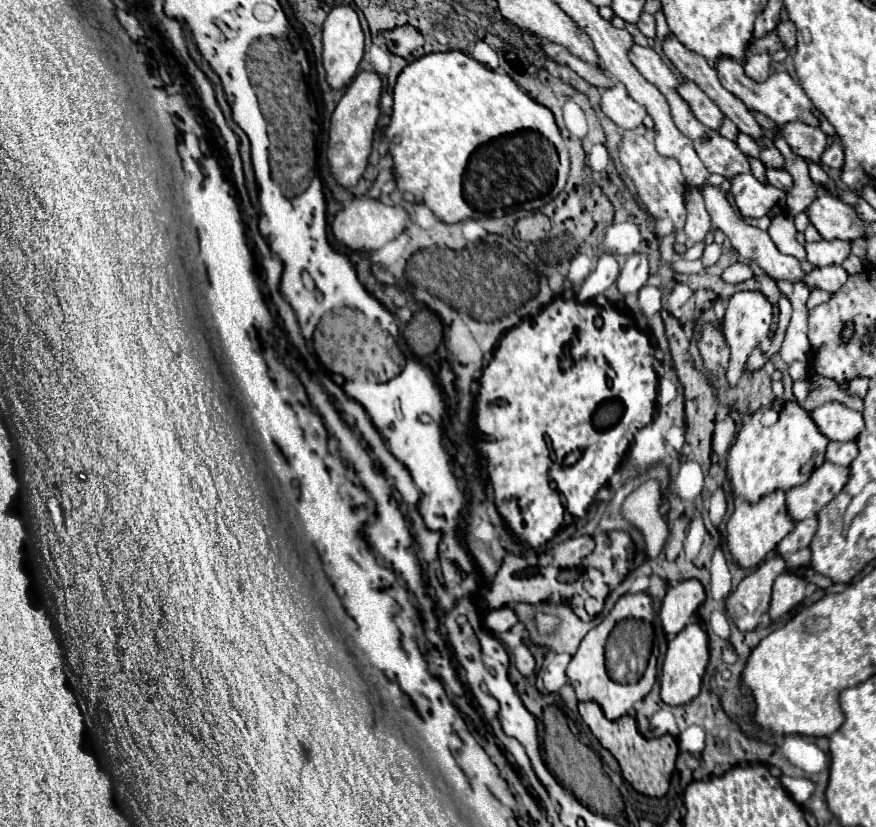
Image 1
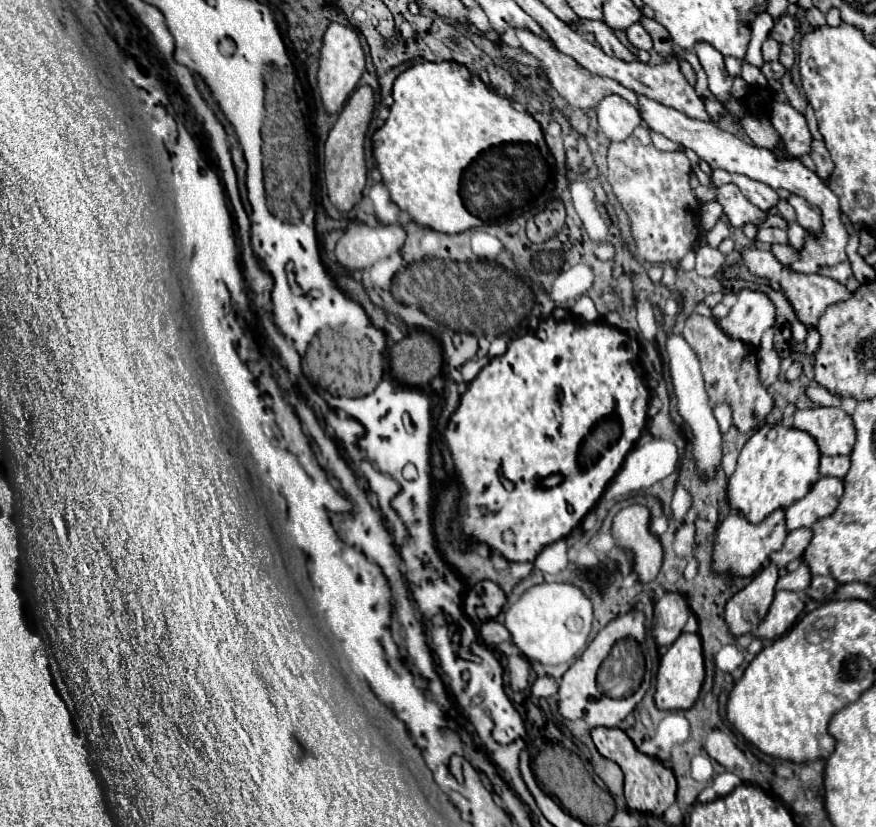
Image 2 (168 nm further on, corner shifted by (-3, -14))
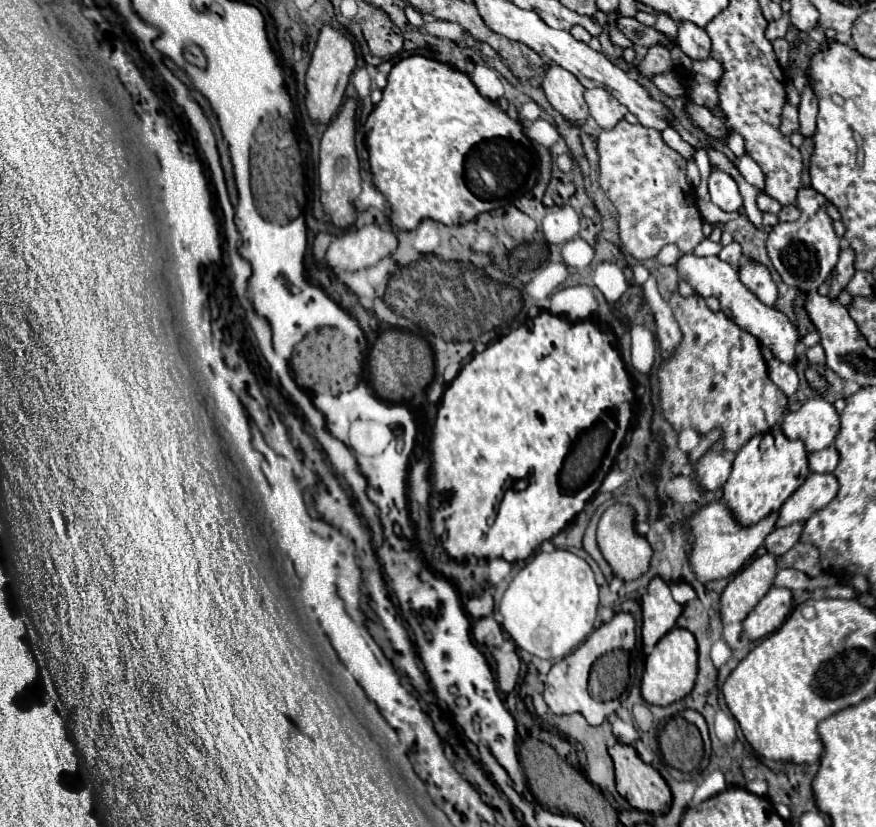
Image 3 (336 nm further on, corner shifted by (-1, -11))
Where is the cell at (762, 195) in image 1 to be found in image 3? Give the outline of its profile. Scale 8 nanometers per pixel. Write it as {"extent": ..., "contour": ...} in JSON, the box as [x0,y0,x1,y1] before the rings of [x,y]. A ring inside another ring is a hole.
{"extent":[709,170,743,212],"contour":[[[713,170],[709,176],[709,196],[715,206],[719,206],[723,212],[737,212],[743,204],[739,188],[735,180],[721,170]]]}

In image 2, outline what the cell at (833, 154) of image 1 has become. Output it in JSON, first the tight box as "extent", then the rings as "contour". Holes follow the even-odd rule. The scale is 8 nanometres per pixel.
{"extent":[811,141,835,179],"contour":[[[815,141],[815,143],[813,143],[811,159],[813,159],[815,165],[817,165],[817,175],[819,175],[821,179],[829,179],[831,173],[833,173],[833,169],[835,169],[835,163],[833,163],[833,159],[831,159],[831,155],[829,155],[825,143],[821,143],[821,141]]]}

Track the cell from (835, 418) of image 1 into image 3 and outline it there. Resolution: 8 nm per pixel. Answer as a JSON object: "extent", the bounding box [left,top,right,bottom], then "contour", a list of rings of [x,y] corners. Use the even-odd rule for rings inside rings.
{"extent":[781,398,839,452],"contour":[[[809,398],[799,410],[783,418],[781,430],[791,440],[801,440],[807,452],[823,450],[833,444],[839,428],[839,414],[823,398]]]}

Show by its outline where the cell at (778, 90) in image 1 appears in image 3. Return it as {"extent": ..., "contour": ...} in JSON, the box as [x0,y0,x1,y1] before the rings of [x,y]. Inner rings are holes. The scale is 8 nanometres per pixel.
{"extent":[677,22,709,60],"contour":[[[679,22],[677,30],[679,48],[693,60],[707,60],[705,52],[709,52],[709,36],[703,28],[693,22]],[[681,34],[681,36],[679,36]]]}

